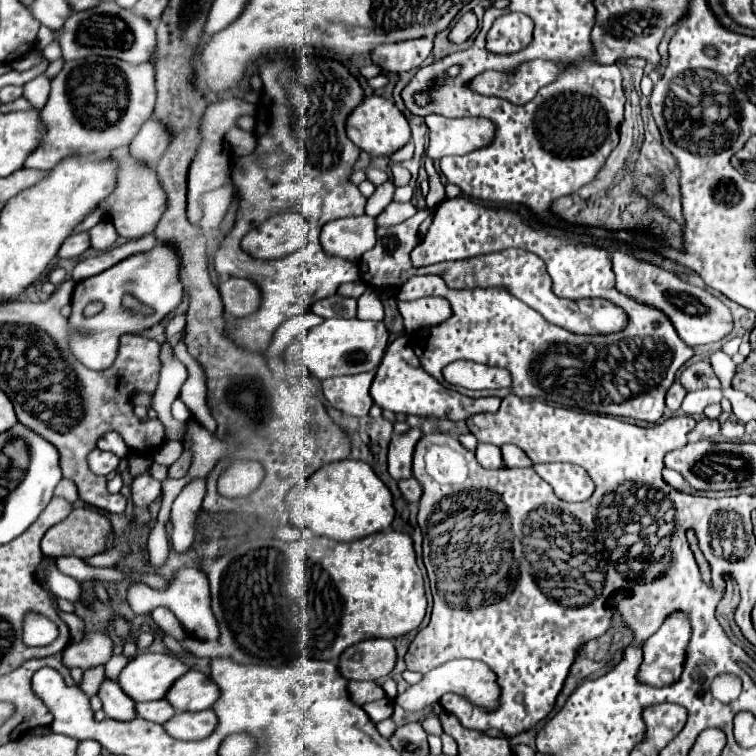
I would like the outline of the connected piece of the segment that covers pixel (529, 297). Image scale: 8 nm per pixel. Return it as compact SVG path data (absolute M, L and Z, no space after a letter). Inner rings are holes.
M503 250L495 254L487 254L481 258L469 258L459 260L459 266L429 266L429 274L441 274L449 288L463 290L463 288L505 288L515 298L523 300L527 306L543 314L543 318L551 324L557 324L569 332L577 334L613 334L625 328L627 316L625 312L611 304L609 300L599 298L587 298L587 300L561 300L551 292L551 278L545 270L545 264L541 258L527 250Z

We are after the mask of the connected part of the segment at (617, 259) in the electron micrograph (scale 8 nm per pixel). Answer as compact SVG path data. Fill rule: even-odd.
M617 248L611 258L613 258L613 272L617 276L617 290L621 290L621 294L629 294L629 298L637 298L637 302L645 302L647 306L653 306L663 314L669 314L673 328L687 346L695 348L701 344L717 342L731 332L733 320L729 308L707 290L691 286L673 272L667 272L659 266L635 260L627 248Z

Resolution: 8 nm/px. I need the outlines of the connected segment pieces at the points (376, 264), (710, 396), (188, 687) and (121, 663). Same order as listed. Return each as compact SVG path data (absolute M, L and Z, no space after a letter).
M419 210L415 216L411 216L409 220L397 224L397 226L379 226L377 228L377 244L373 246L373 250L367 250L361 260L359 260L359 270L361 270L361 278L373 286L373 288L395 288L401 286L409 276L413 276L415 272L419 274L419 270L415 270L411 266L409 260L409 252L415 248L417 244L417 234L419 234L419 224L429 216L429 210Z
M697 390L697 392L689 392L681 404L681 410L685 414L703 414L705 406L707 404L713 404L713 402L719 402L723 398L721 390Z
M189 670L177 682L169 688L169 694L165 694L165 700L175 710L187 710L187 712L199 712L213 706L213 702L219 698L219 688L215 682L197 672Z
M123 654L121 656L111 656L111 660L105 664L105 676L107 678L117 678L127 662L129 662L129 658L123 656Z

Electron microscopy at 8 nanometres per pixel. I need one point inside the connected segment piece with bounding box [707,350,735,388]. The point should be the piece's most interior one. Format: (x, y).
(723, 365)

